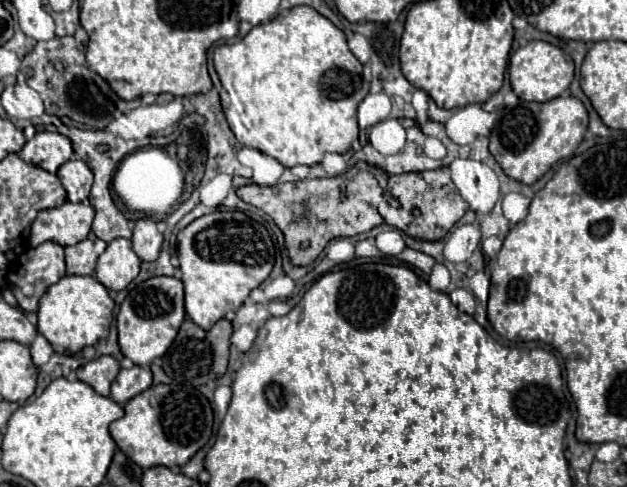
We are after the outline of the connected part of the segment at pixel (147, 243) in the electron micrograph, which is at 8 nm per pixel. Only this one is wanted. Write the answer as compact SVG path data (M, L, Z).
M138 219L134 225L132 247L142 261L156 261L162 247L162 233L156 229L154 219Z

